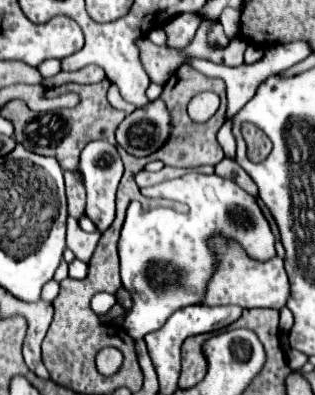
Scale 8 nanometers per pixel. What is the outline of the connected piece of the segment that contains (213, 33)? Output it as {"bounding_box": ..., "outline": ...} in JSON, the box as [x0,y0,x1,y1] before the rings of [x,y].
{"bounding_box":[208,21,228,49],"outline":[[[216,21],[216,23],[212,23],[210,25],[210,29],[208,29],[208,43],[212,45],[212,47],[216,47],[216,49],[220,49],[220,47],[224,47],[226,43],[228,43],[228,39],[224,37],[224,31],[222,31],[222,25]]]}

